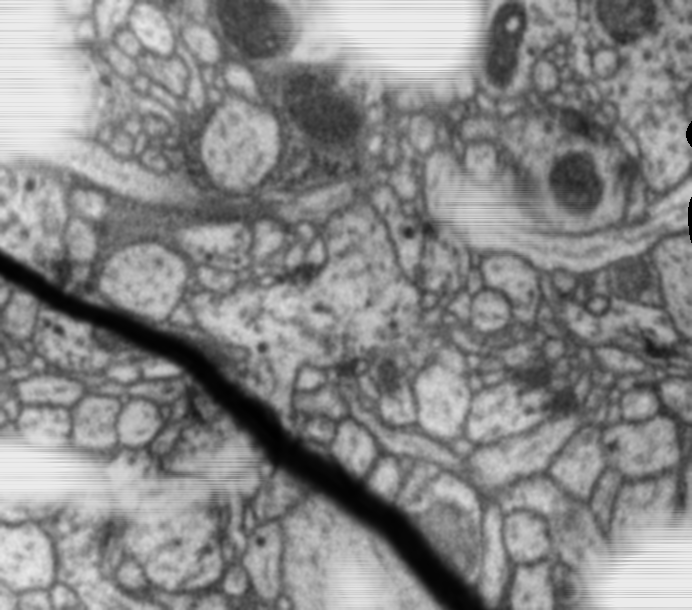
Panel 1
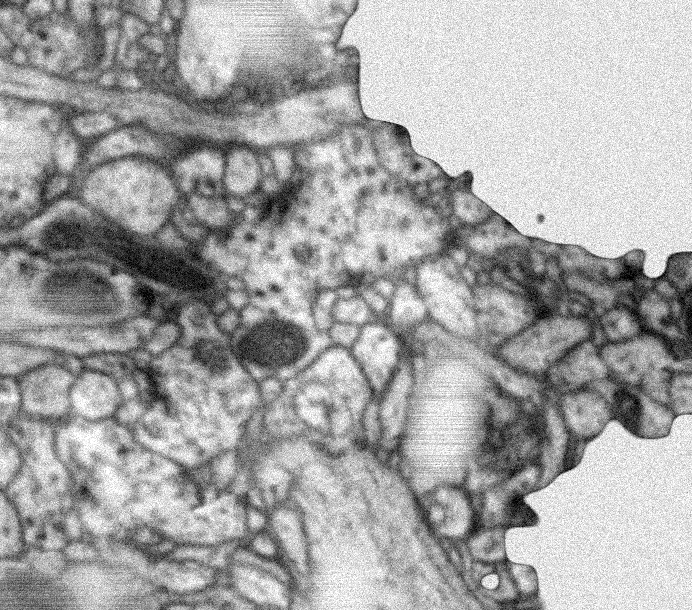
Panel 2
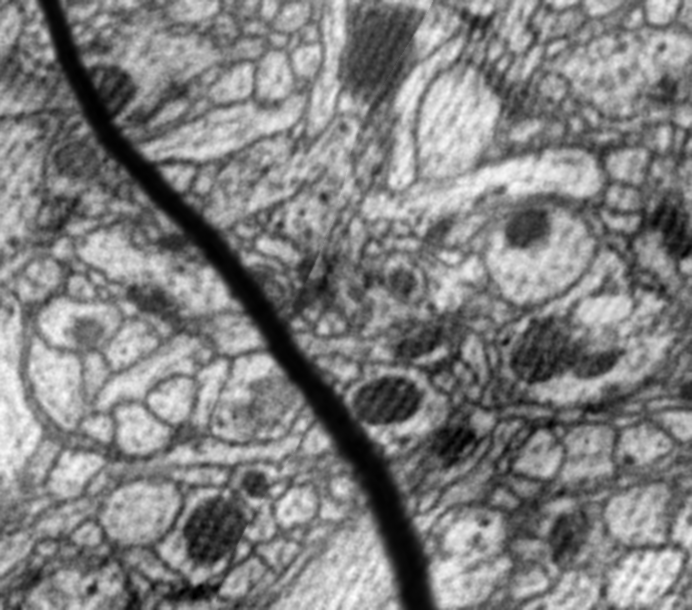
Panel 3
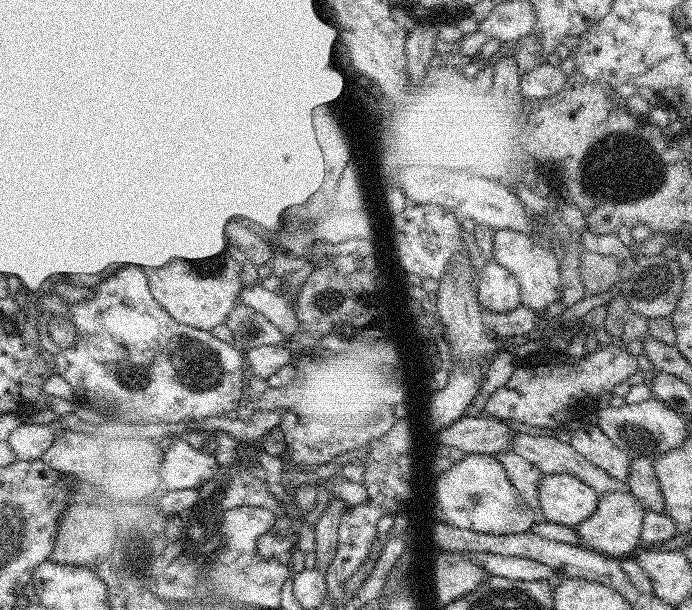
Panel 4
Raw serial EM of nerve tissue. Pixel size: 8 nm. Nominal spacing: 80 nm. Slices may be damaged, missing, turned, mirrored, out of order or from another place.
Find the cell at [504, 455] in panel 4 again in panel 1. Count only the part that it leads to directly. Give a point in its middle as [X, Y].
[494, 571]

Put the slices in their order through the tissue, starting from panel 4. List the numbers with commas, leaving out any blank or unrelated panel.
4, 3, 1, 2

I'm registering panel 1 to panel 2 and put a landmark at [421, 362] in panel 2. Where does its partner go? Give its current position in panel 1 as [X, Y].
[402, 472]

